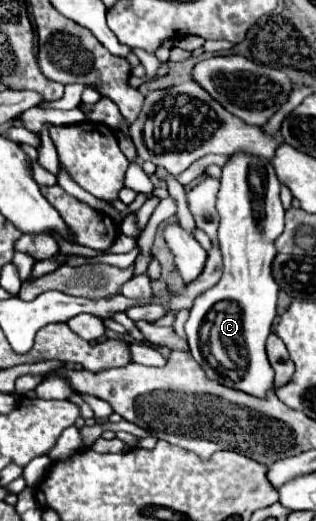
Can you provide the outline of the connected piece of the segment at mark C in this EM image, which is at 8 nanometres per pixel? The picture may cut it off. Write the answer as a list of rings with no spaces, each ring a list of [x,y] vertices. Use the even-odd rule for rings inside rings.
[[[243,151],[233,153],[223,165],[217,211],[221,217],[219,243],[225,265],[223,277],[215,287],[195,299],[185,323],[187,343],[209,379],[249,395],[265,397],[273,385],[273,369],[265,355],[265,341],[277,317],[279,291],[271,275],[271,261],[277,253],[273,241],[283,233],[285,215],[279,199],[279,179],[271,161]]]

